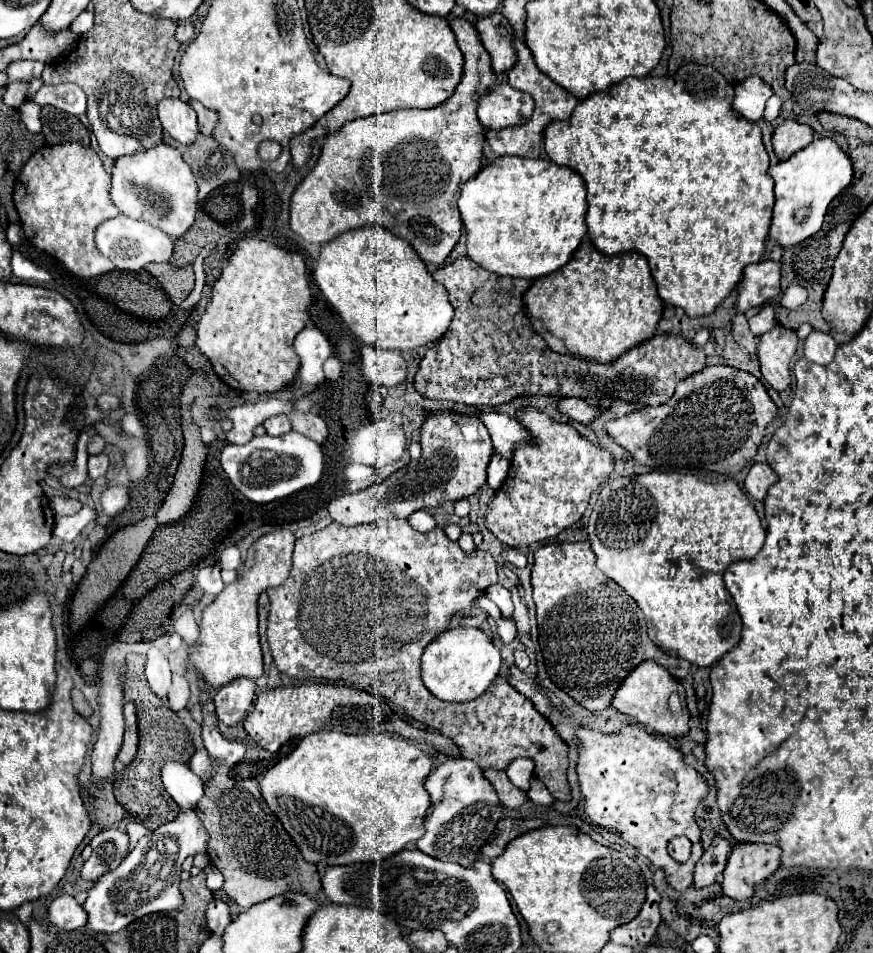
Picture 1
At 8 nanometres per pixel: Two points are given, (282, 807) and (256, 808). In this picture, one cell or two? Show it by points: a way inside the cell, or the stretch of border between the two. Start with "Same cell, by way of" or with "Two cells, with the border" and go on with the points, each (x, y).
Two cells, with the border (257, 776), (262, 798), (266, 801), (268, 808), (272, 810), (276, 818), (282, 823), (284, 830), (292, 838), (304, 860), (316, 865)

